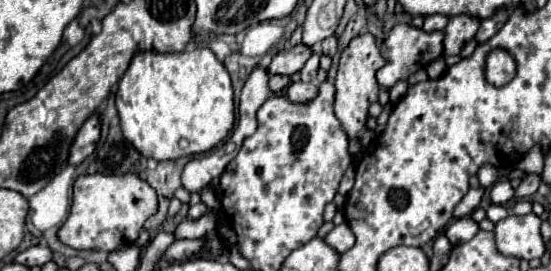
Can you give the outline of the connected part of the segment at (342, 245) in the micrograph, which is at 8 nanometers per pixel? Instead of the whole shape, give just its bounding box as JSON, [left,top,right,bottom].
[324,223,355,253]

